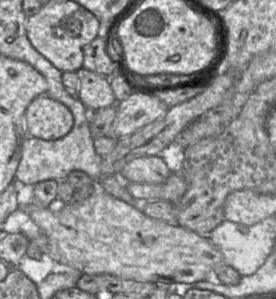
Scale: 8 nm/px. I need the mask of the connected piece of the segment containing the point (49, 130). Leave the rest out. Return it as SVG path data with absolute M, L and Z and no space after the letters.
M47 95L35 98L24 114L26 136L43 140L57 140L66 136L73 124L74 118L69 108Z

